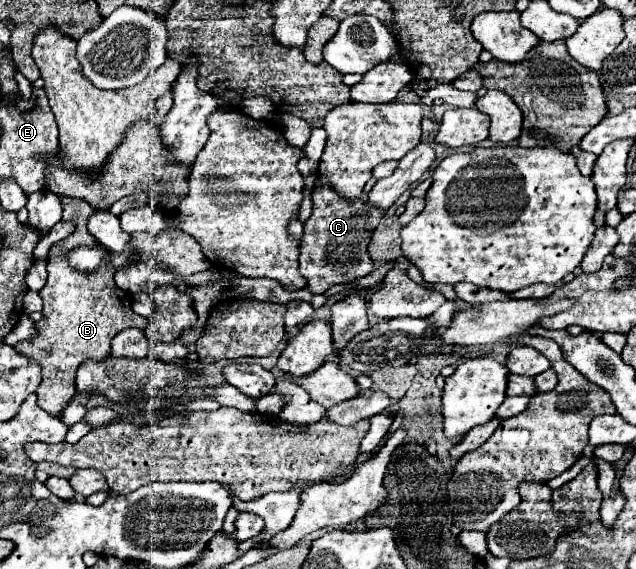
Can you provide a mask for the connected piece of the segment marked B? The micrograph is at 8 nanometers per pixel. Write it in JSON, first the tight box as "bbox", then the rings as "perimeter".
{"bbox":[16,196,148,416],"perimeter":[[[58,196],[60,204],[64,208],[62,222],[72,222],[74,232],[56,242],[48,252],[48,282],[40,290],[40,296],[44,300],[44,318],[36,324],[40,330],[40,336],[34,340],[26,340],[16,344],[16,350],[26,354],[28,358],[36,360],[42,366],[42,384],[38,386],[38,404],[58,416],[62,414],[62,408],[74,394],[74,378],[76,370],[82,360],[102,360],[110,354],[110,342],[112,338],[122,332],[124,328],[148,328],[148,318],[136,314],[132,310],[130,296],[120,290],[114,284],[114,268],[104,262],[104,266],[96,268],[96,272],[84,274],[76,272],[76,268],[70,266],[68,254],[78,246],[100,246],[92,234],[88,234],[88,218],[90,214],[98,212],[98,208],[90,206],[82,198],[68,198]]]}

